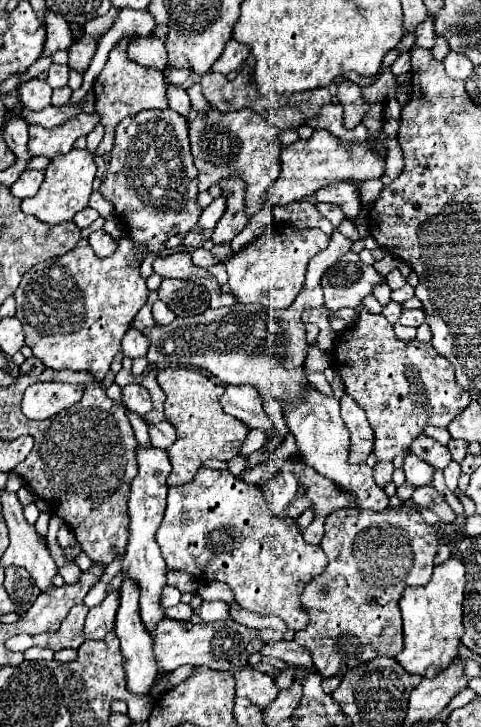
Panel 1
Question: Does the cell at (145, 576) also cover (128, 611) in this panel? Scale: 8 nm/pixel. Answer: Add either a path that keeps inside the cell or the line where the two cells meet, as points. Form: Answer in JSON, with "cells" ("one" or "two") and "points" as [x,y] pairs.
{"cells":"two","points":[[124,569],[139,584],[140,616],[143,620],[143,623],[145,624],[145,627],[150,632]]}

